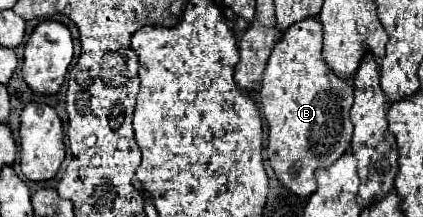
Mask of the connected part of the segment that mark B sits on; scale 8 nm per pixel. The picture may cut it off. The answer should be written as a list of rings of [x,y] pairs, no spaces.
[[[303,19],[289,27],[281,41],[275,45],[267,69],[263,73],[261,81],[261,115],[267,121],[267,159],[273,167],[279,183],[289,189],[291,193],[305,197],[313,195],[317,191],[315,183],[315,171],[317,169],[329,169],[341,155],[345,155],[351,147],[351,133],[353,125],[349,121],[349,109],[353,105],[353,87],[349,81],[339,79],[321,57],[321,35],[323,27],[319,19]]]

